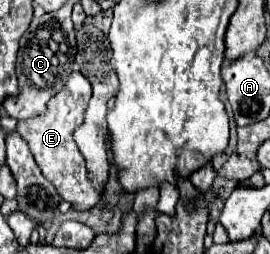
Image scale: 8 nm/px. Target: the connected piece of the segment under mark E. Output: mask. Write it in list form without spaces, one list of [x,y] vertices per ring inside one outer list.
[[[73,72],[69,76],[65,88],[49,100],[45,114],[41,114],[39,118],[17,122],[17,132],[29,144],[43,176],[53,182],[53,186],[57,188],[57,192],[63,200],[71,202],[73,208],[81,210],[81,212],[91,210],[101,200],[101,194],[95,188],[91,188],[91,182],[89,182],[87,170],[85,170],[85,160],[73,140],[73,132],[83,124],[89,100],[91,100],[89,80],[81,72]]]

